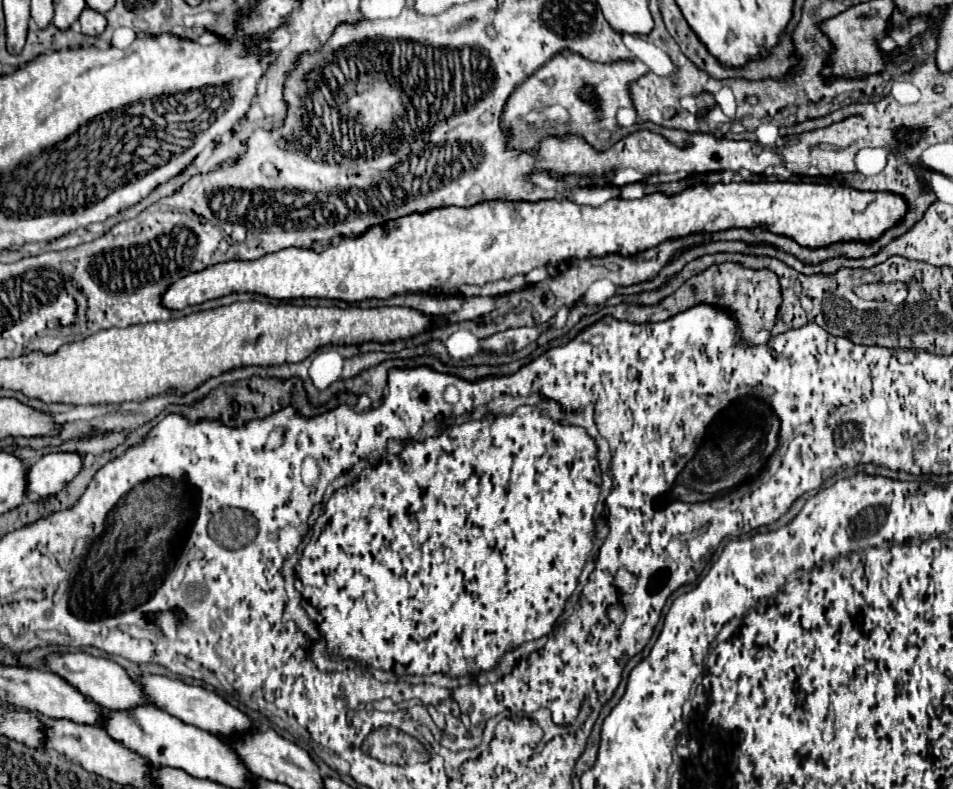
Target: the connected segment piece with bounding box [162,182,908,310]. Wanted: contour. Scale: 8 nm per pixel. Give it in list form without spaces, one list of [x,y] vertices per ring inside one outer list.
[[[730,182],[730,184],[700,184],[682,194],[664,196],[650,194],[638,200],[612,198],[600,208],[580,206],[570,200],[546,202],[504,202],[504,204],[476,204],[476,208],[438,208],[436,212],[410,214],[382,226],[372,226],[360,238],[344,238],[338,246],[328,246],[324,252],[286,248],[258,260],[232,260],[206,268],[196,274],[180,278],[162,296],[162,304],[172,310],[202,304],[232,292],[258,292],[268,298],[330,298],[344,302],[362,302],[368,298],[392,298],[408,292],[454,290],[462,284],[484,286],[500,278],[528,274],[532,268],[558,266],[574,258],[604,258],[608,254],[634,256],[666,240],[676,240],[688,234],[720,232],[730,228],[766,228],[768,232],[786,236],[804,248],[822,248],[834,242],[878,240],[888,228],[896,226],[908,212],[906,200],[892,192],[862,192],[850,186],[832,186],[816,182]]]

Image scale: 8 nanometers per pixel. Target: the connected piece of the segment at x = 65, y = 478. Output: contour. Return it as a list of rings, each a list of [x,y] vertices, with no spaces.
[[[76,452],[46,454],[26,470],[26,492],[34,492],[40,498],[58,494],[78,472],[82,470],[82,458]]]

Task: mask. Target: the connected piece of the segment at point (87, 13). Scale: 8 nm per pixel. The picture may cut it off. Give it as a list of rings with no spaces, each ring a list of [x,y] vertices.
[[[84,8],[78,22],[82,26],[82,34],[86,36],[98,36],[106,30],[106,18],[92,8]]]

